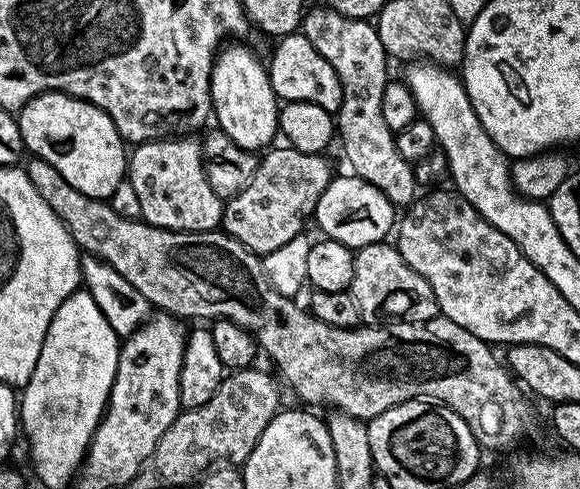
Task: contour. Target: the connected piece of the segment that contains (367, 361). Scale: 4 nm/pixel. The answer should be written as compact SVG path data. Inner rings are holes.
M34 156L28 157L26 162L25 169L33 188L37 188L37 196L41 196L41 200L53 208L83 254L91 254L117 268L117 272L121 272L121 276L125 276L125 280L129 280L129 284L133 284L133 288L137 288L137 292L141 292L141 296L145 296L145 300L149 300L156 311L173 314L180 320L224 318L248 330L259 343L260 351L275 361L280 374L278 377L284 383L287 381L299 393L303 401L300 403L319 408L315 406L324 402L331 406L327 408L334 408L340 414L370 420L402 402L434 400L457 412L457 416L469 424L473 436L484 451L507 450L526 432L531 422L528 395L521 389L510 369L500 359L500 363L495 359L491 351L494 349L473 336L473 332L465 332L461 324L453 324L453 320L440 316L428 322L395 320L390 325L360 324L351 330L333 328L314 318L304 307L302 310L295 298L283 298L281 292L277 292L277 288L273 288L267 279L260 255L246 250L240 242L224 234L222 229L201 232L166 230L142 220L117 216L110 201L90 198L85 196L85 192L77 192L77 188L69 185L65 176L53 168L53 164Z

